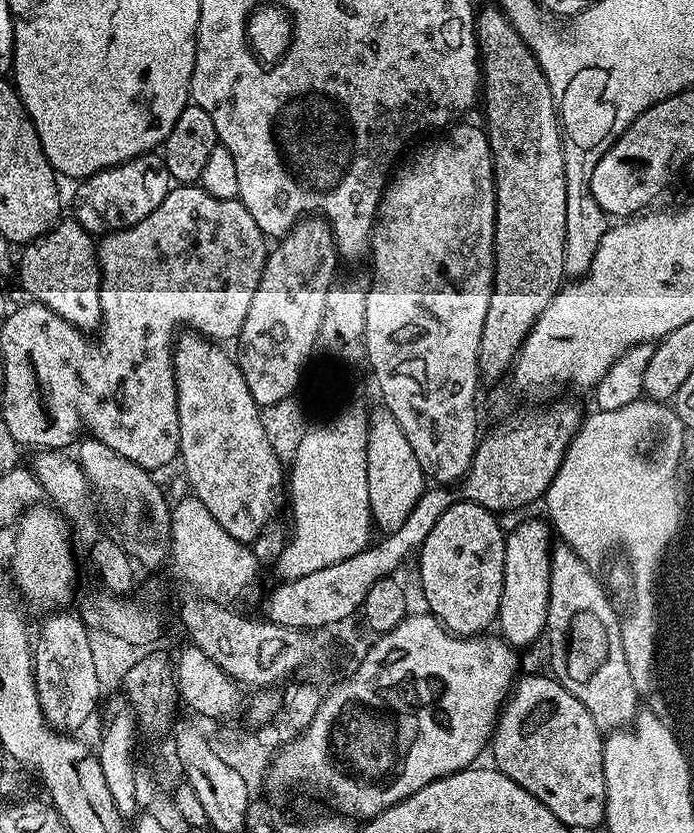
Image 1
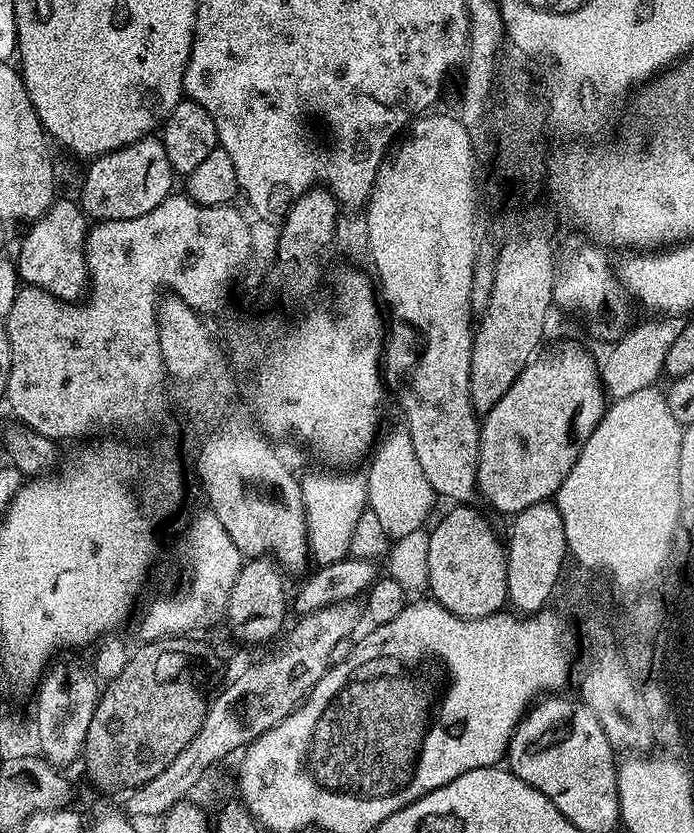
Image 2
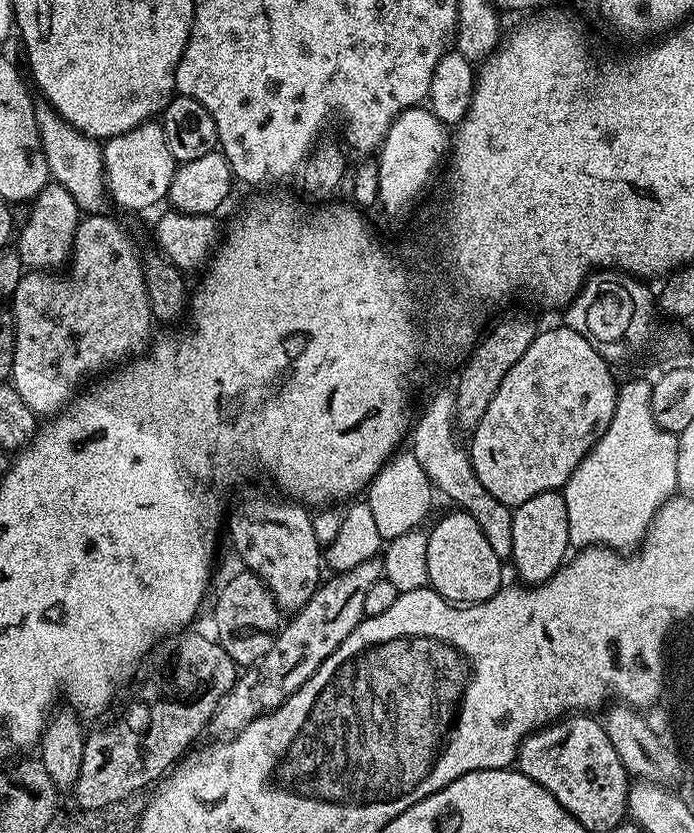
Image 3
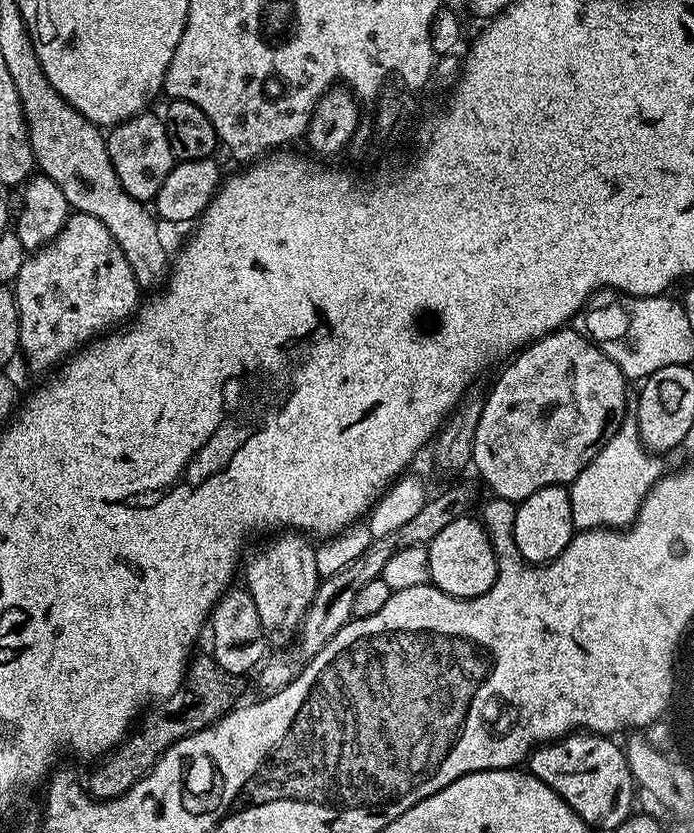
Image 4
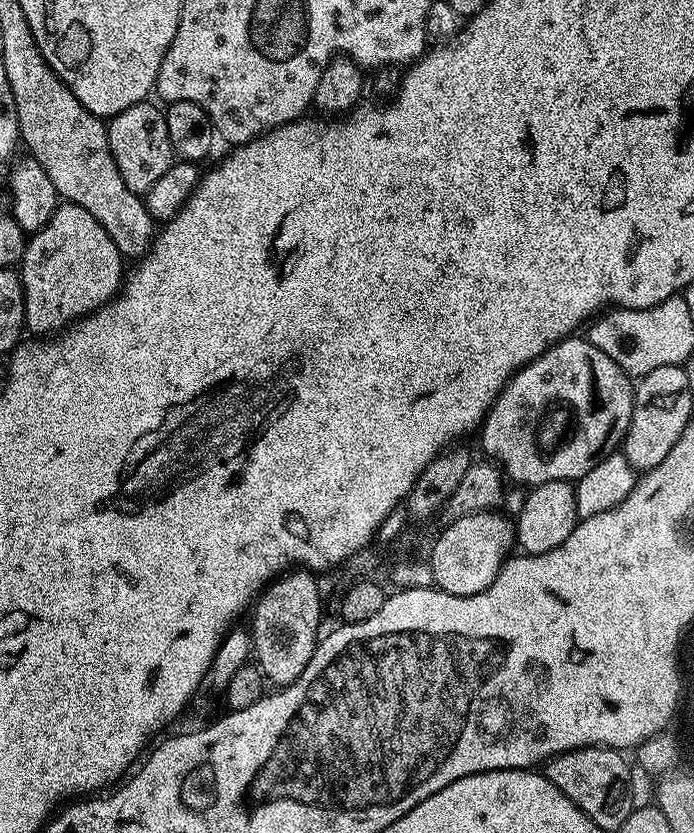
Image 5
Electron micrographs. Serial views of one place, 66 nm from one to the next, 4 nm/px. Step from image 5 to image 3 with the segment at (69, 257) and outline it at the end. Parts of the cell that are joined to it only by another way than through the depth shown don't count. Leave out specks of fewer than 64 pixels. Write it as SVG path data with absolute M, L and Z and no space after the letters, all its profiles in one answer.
M88 214L81 219L78 230L74 234L70 263L67 265L66 271L63 274L57 274L52 270L25 271L23 278L18 282L18 290L14 290L14 294L12 295L10 311L14 318L14 326L16 327L14 366L12 367L10 383L12 387L18 390L22 402L26 402L28 409L31 412L35 412L37 417L40 418L51 418L57 412L62 412L64 406L73 400L77 393L81 391L82 385L89 378L95 377L97 374L107 373L109 370L115 369L117 366L131 361L135 357L143 356L149 347L150 337L153 335L151 332L152 324L154 325L154 317L152 307L148 301L148 295L146 294L146 282L144 281L144 266L141 253L136 253L136 244L132 241L131 234L118 221L111 220L108 214Z

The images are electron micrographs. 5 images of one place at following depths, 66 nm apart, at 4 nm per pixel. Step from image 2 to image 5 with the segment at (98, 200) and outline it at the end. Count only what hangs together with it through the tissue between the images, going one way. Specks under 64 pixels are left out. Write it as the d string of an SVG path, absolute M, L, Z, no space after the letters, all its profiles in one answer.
M152 102L135 104L111 117L107 126L108 145L114 154L118 174L122 174L122 182L126 182L132 192L145 194L174 163L164 112L156 109Z

